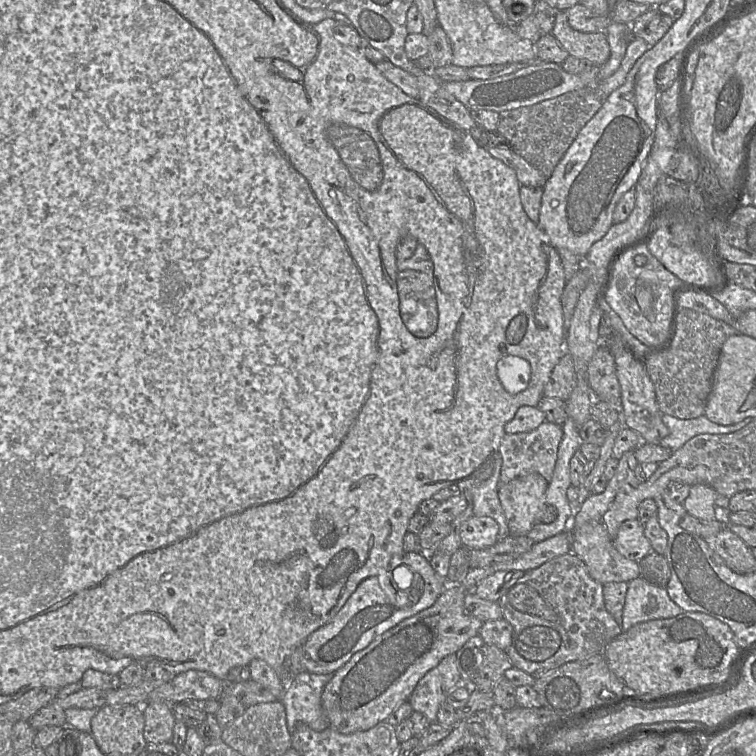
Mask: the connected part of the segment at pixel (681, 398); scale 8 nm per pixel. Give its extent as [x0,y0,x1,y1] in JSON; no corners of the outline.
[645,308,738,419]

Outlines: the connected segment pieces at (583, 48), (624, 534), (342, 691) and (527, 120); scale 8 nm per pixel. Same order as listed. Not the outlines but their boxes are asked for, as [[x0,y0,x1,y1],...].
[[552,10,610,67],[613,519,654,562],[321,583,483,734],[497,83,604,179]]

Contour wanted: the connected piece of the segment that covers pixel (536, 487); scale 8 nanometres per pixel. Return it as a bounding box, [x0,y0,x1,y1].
[498,473,549,536]

